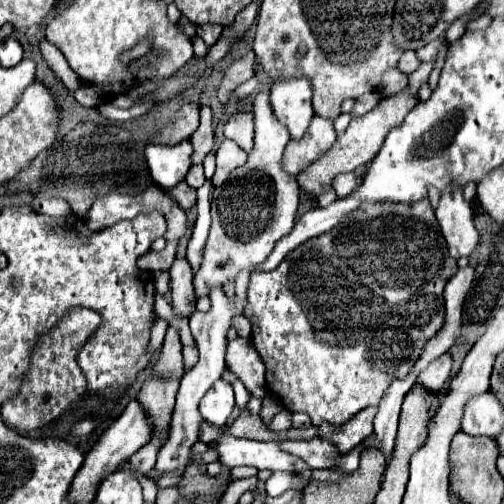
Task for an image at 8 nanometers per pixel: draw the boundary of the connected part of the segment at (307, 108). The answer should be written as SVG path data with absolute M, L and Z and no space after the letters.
M307 77L283 79L271 87L273 111L277 119L287 125L293 139L299 139L307 131L309 121L315 115L311 99L313 87Z

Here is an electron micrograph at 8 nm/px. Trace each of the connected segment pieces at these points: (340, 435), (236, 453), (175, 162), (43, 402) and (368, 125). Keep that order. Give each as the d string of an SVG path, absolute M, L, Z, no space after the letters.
M377 407L363 409L361 413L357 413L357 417L353 417L353 421L347 421L341 427L331 423L321 423L317 425L317 437L333 443L343 455L347 455L373 433L375 413L377 413Z
M219 435L215 441L215 449L219 453L219 461L223 463L223 471L217 478L229 483L230 472L237 465L249 465L257 471L291 471L301 473L309 467L299 457L283 451L275 441L261 442L251 439L237 439L233 435Z
M183 141L179 145L167 147L167 145L147 145L145 157L149 165L149 173L153 183L169 193L179 181L185 179L189 167L191 167L191 143Z
M73 307L69 309L45 335L39 337L31 351L29 369L23 377L21 389L15 397L7 399L1 405L1 417L5 423L9 423L13 429L19 431L33 431L39 429L53 419L57 419L75 399L79 399L85 393L85 377L81 369L77 367L77 353L83 347L83 343L91 337L91 333L101 323L101 317L93 313L91 309Z
M403 89L397 95L383 97L373 111L365 113L363 117L353 119L349 123L349 127L341 135L337 135L337 141L333 143L333 147L297 175L297 181L303 187L303 191L307 191L311 195L319 195L321 187L329 185L335 175L339 175L339 173L351 173L357 167L373 161L373 157L379 153L379 149L381 149L385 137L389 135L389 131L395 129L397 125L401 125L401 121L405 119L405 113L409 113L417 103L419 103L419 97L411 95L407 89Z

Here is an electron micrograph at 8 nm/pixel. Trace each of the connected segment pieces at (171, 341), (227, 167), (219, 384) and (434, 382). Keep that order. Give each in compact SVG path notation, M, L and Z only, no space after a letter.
M169 327L167 335L165 335L165 343L163 343L163 351L161 357L153 369L155 375L183 375L183 357L181 357L181 341L179 341L179 333Z
M223 139L217 147L217 169L215 169L215 175L211 179L213 185L215 187L221 185L233 169L237 169L239 165L245 163L245 157L247 157L247 153L235 141Z
M219 379L203 395L203 399L199 403L199 413L209 425L215 425L223 431L227 427L227 419L229 419L233 407L235 407L233 387L229 383L225 383L223 379Z
M445 353L441 357L437 357L435 361L431 361L429 367L425 367L419 373L415 385L421 385L423 389L427 389L431 393L439 393L443 389L443 385L447 383L449 373L451 373L451 355Z

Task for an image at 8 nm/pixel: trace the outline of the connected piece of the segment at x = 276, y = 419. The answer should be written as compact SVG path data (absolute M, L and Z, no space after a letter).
M285 409L275 415L269 425L269 429L273 429L273 431L287 431L289 427L291 427L291 415Z

